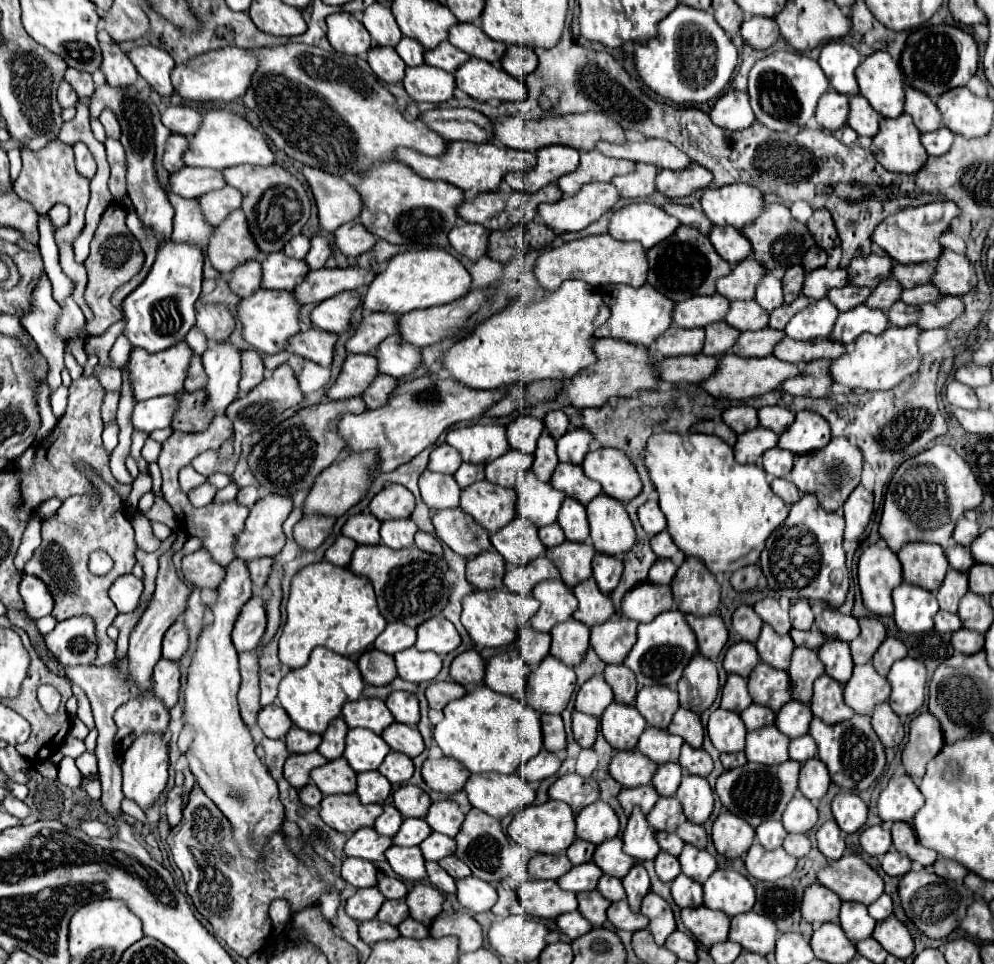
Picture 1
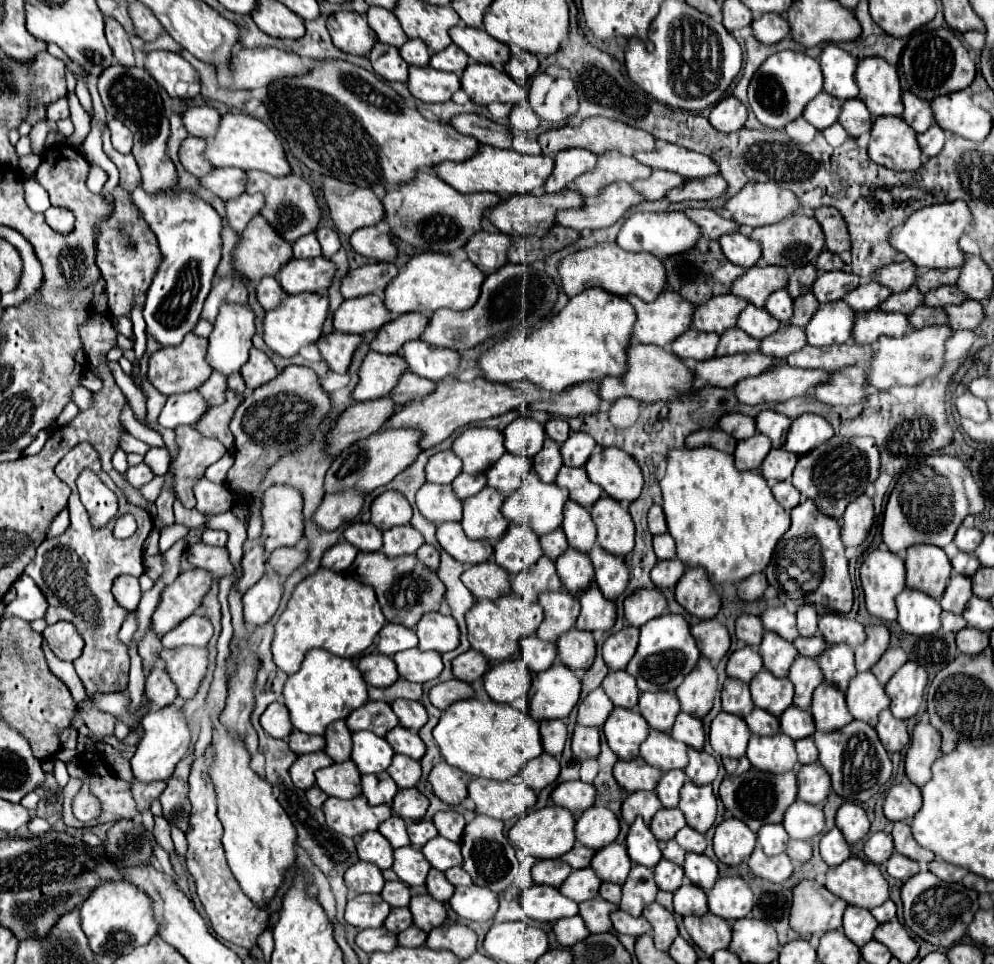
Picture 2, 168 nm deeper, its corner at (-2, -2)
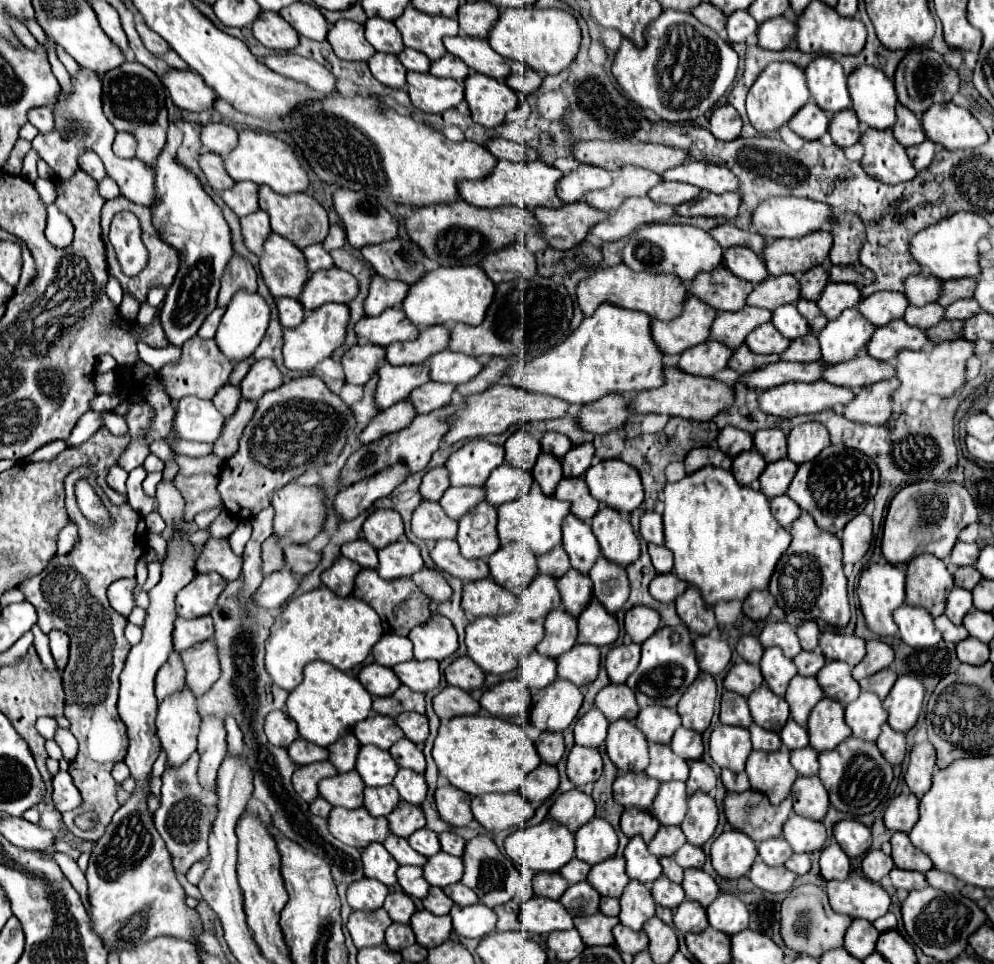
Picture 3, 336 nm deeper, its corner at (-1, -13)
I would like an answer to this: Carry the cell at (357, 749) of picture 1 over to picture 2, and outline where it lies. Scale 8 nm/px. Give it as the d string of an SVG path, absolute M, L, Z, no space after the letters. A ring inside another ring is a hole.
M371 731L353 733L353 755L351 755L351 759L357 763L357 767L363 775L385 771L391 765L393 755L395 753L393 753L391 745L383 737L377 737Z

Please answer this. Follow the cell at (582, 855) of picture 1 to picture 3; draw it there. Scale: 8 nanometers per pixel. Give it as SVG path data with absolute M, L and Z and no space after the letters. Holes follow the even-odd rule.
M572 858L566 866L560 868L560 874L568 880L568 884L576 884L576 882L586 880L588 872L590 872L590 864L586 864L586 862L578 860L578 858Z

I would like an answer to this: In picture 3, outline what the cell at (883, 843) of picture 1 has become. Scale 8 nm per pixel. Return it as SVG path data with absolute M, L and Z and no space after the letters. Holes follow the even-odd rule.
M870 850L862 860L862 872L872 882L880 882L892 868L894 868L894 860L882 850Z

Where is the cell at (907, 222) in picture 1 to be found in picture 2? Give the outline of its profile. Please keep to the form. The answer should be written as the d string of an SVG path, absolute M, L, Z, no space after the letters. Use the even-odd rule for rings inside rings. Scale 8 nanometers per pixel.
M951 201L951 203L939 203L929 205L919 211L915 211L905 225L895 229L889 237L891 245L907 255L919 269L949 269L949 267L961 267L965 261L965 253L959 249L959 237L965 233L965 229L971 225L973 215L965 201Z

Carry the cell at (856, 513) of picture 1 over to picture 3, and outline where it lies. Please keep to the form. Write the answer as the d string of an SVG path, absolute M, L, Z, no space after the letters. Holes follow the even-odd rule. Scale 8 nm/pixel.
M864 512L854 516L844 528L842 546L844 546L844 564L856 564L864 558L872 542L872 518Z

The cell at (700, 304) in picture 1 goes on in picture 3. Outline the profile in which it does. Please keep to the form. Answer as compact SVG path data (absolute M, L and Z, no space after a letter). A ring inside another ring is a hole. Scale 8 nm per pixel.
M744 306L738 312L718 312L716 320L710 328L710 338L726 344L728 348L738 348L744 338L760 324L768 322L772 318L770 310Z

